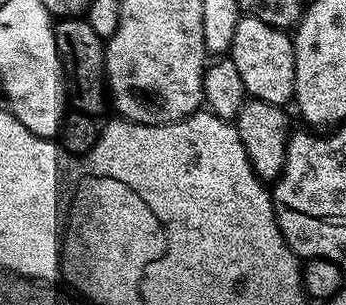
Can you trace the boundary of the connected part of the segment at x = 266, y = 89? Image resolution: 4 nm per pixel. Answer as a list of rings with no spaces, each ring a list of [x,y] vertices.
[[[243,16],[235,28],[235,40],[231,44],[228,57],[232,58],[250,99],[282,108],[294,101],[295,48],[292,37],[286,31],[271,24],[263,24],[263,20],[258,18]]]

